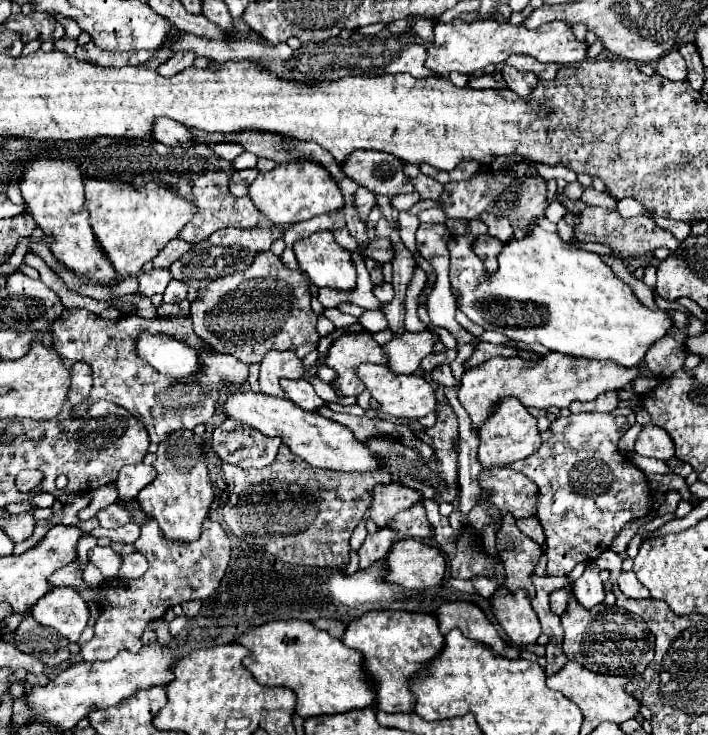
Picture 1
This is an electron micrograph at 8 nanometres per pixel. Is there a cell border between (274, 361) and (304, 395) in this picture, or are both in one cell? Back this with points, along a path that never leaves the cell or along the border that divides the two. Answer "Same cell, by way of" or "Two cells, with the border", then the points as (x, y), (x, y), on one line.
Two cells, with the border (286, 397), (285, 391), (281, 388), (280, 381), (282, 379), (300, 380), (301, 378), (304, 378)

